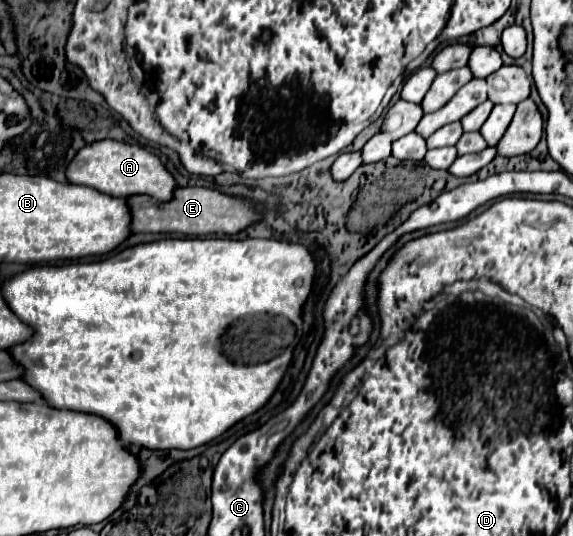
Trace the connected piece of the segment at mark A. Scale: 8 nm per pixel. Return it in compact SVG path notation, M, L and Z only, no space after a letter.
M97 140L93 144L85 144L75 154L71 164L67 164L65 176L69 184L89 186L113 198L127 198L131 194L147 194L151 198L167 202L171 200L171 194L175 190L173 176L165 170L165 166L159 162L157 156L149 154L141 146L115 142L115 140Z

